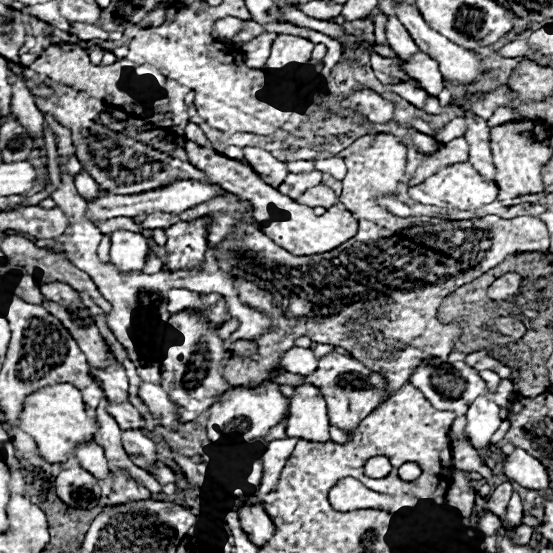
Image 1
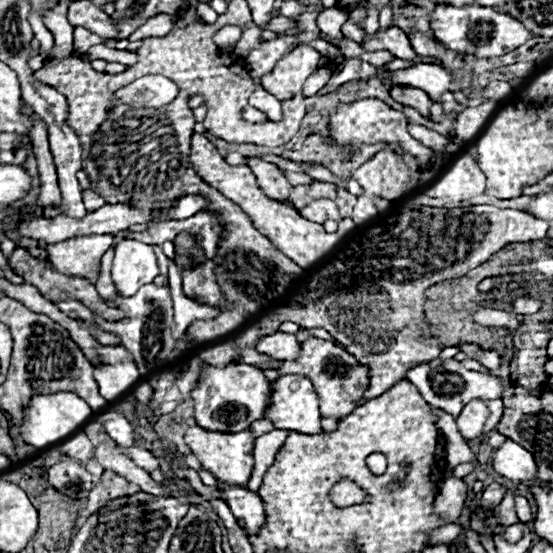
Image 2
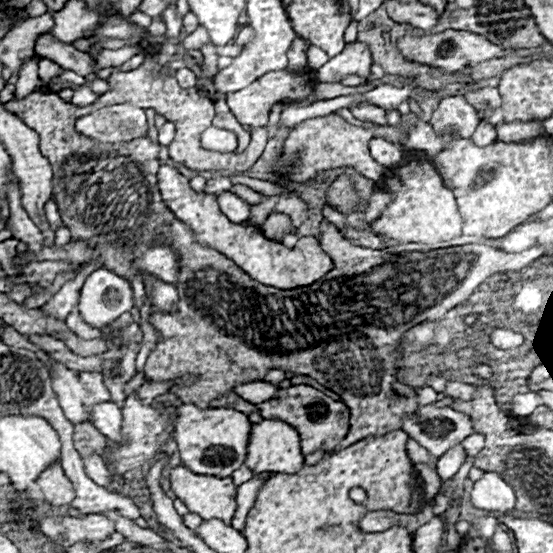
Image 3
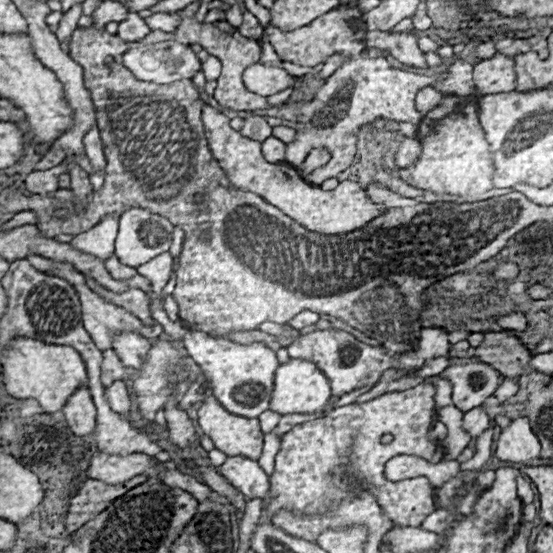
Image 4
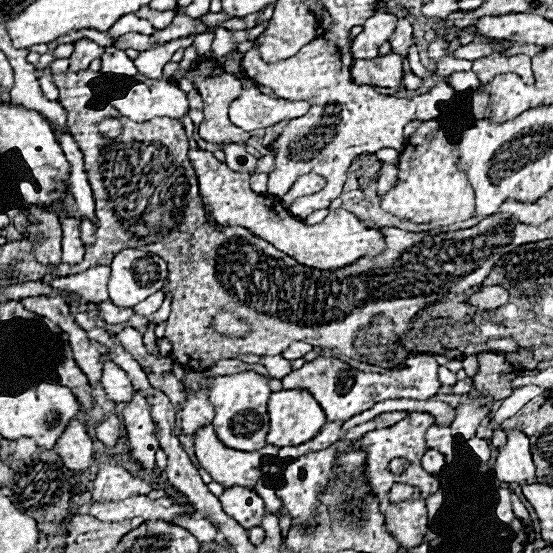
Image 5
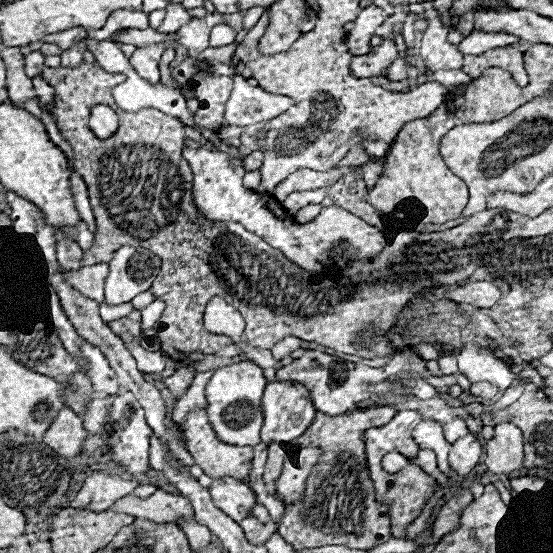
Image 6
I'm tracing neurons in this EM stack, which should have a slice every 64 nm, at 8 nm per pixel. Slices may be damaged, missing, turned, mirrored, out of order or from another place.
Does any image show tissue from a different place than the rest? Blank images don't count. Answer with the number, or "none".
none

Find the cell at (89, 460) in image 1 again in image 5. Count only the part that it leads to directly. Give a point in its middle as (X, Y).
(75, 448)

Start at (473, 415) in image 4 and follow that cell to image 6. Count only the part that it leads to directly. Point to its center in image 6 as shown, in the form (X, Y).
(465, 454)

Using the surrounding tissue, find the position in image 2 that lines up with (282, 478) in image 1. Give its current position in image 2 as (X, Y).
(277, 472)

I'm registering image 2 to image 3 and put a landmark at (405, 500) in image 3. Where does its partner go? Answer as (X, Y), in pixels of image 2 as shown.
(422, 464)

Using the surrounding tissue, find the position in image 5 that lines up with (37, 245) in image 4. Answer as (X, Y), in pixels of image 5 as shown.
(29, 286)

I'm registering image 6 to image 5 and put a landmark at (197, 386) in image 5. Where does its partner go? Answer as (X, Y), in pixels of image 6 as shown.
(190, 380)

